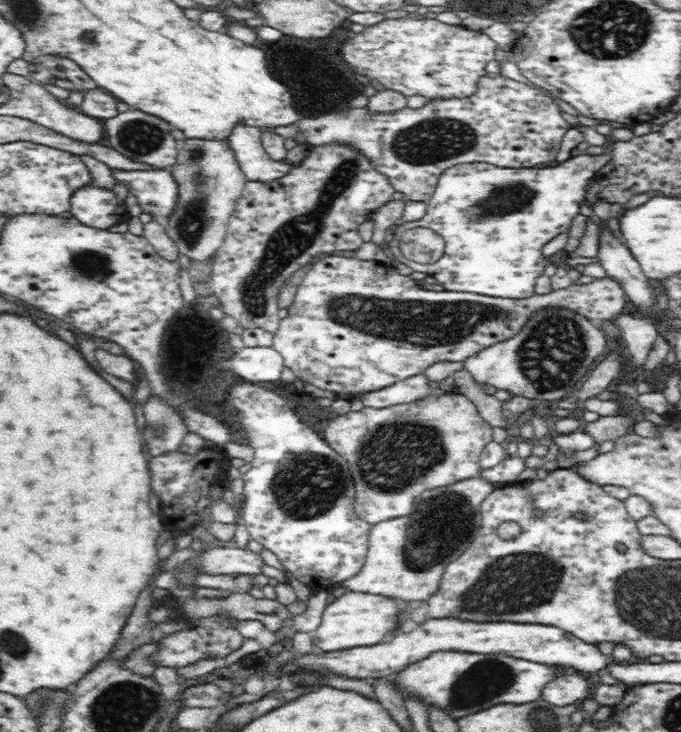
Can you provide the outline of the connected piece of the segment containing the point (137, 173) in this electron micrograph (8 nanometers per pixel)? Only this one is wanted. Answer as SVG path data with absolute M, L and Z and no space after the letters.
M112 168L116 182L123 182L130 193L137 197L142 213L151 214L154 220L165 223L174 213L178 202L178 183L170 170L116 170Z

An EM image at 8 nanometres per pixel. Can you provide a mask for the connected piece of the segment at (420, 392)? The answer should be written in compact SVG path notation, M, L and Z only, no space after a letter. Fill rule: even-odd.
M420 374L401 381L396 381L360 396L365 407L379 409L380 407L394 406L396 403L409 403L430 394L432 390L426 375Z

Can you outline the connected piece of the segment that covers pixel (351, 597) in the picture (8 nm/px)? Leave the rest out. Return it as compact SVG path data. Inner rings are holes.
M344 593L325 606L312 642L322 653L334 653L384 642L392 637L392 630L396 628L396 614L399 614L403 605L405 604L396 602L396 606L392 606L392 602L380 602L380 598L372 598L366 593Z

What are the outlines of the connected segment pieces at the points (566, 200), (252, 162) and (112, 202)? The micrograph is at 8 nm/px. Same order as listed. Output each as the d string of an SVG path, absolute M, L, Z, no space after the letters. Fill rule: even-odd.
M609 152L600 156L570 157L562 164L545 165L535 168L505 168L484 162L462 163L448 167L437 178L433 195L427 203L427 214L420 221L406 222L391 231L392 241L388 244L395 261L437 279L439 286L446 291L474 293L488 297L510 298L520 300L534 296L536 278L543 275L549 260L543 256L541 249L559 234L571 228L574 216L580 214L580 205L585 200L588 180L612 160ZM414 228L428 228L444 238L446 250L444 256L436 262L420 264L408 260L402 255L400 238L402 234Z
M236 126L232 130L232 134L228 136L227 142L233 150L236 160L248 181L272 182L278 180L282 176L286 176L291 170L291 165L287 161L273 161L272 158L265 153L262 143L262 130L260 128L252 128L252 126Z
M94 183L72 194L69 211L80 225L90 229L108 230L131 218L123 200L118 199L113 191L98 188Z

